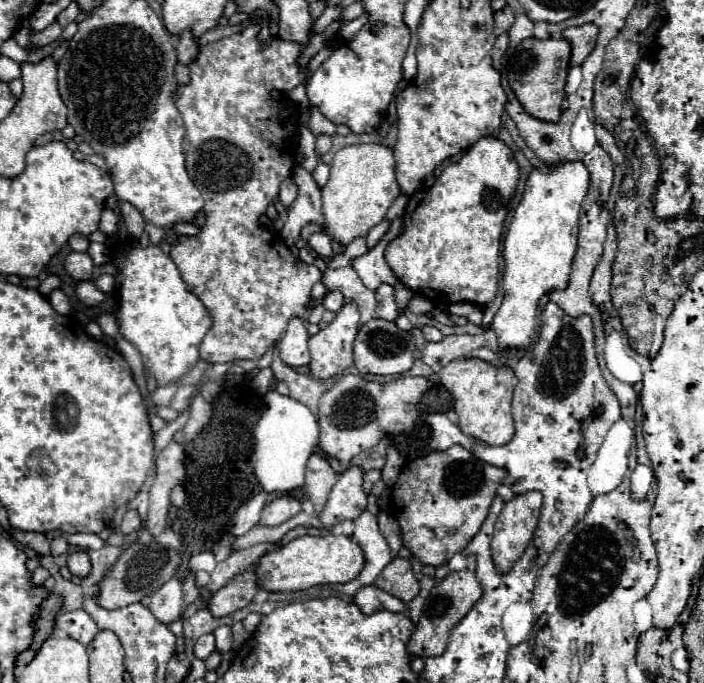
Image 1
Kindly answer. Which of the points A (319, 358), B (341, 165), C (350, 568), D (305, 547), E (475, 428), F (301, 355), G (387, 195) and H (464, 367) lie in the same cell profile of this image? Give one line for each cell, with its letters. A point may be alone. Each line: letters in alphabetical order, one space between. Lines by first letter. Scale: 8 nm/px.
A
B G
C D
E H
F

